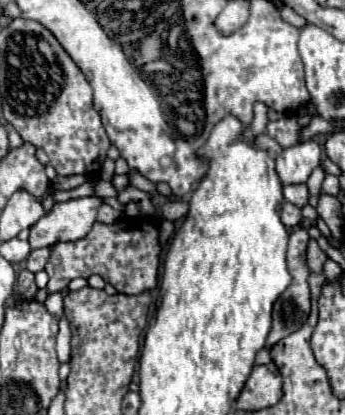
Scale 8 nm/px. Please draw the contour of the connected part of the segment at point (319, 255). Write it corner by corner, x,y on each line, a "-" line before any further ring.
311,238
309,244
307,244
307,266
309,266
309,270
311,270
313,274
319,274
319,272
323,270
323,264
325,264
325,262
327,262
325,252
319,248
317,240

